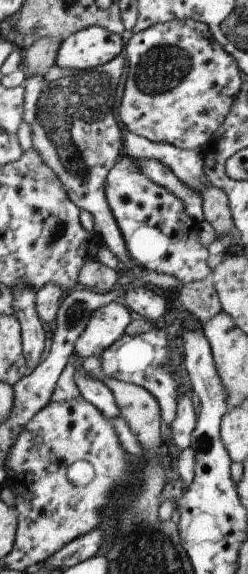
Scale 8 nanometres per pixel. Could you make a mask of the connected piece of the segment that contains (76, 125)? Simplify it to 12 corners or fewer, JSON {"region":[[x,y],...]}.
{"region":[[124,55],[24,85],[34,150],[134,269],[106,200]]}

